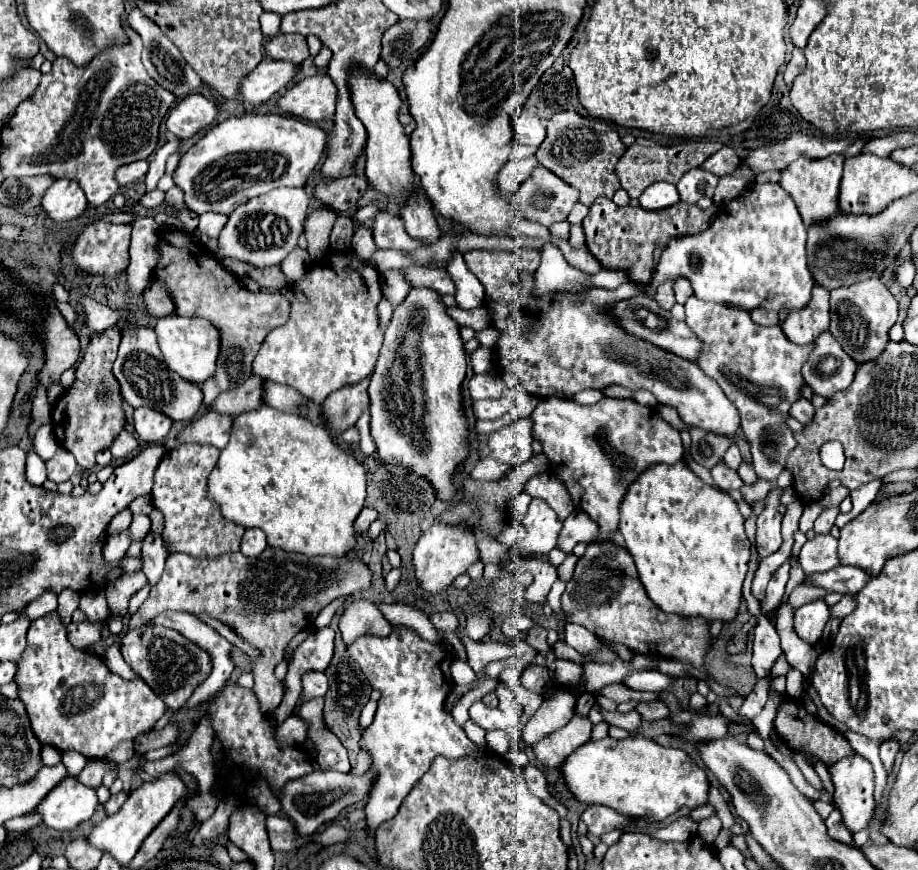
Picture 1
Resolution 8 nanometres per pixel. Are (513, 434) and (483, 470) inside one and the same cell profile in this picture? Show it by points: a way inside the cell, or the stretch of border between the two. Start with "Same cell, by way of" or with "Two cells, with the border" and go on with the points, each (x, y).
Two cells, with the border (489, 454), (492, 457), (495, 457), (498, 461), (501, 461), (502, 463), (505, 463), (507, 464), (507, 466), (511, 467)

